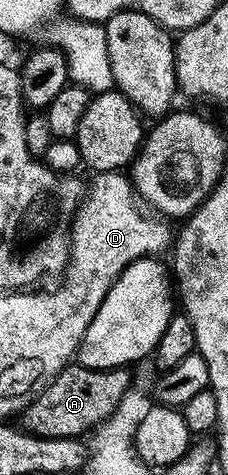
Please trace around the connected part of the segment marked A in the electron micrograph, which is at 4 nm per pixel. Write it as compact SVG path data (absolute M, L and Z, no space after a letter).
M72 363L62 369L55 380L23 410L22 428L38 437L82 438L117 410L125 389L130 385L131 376L132 370L127 367L87 369L83 365Z

